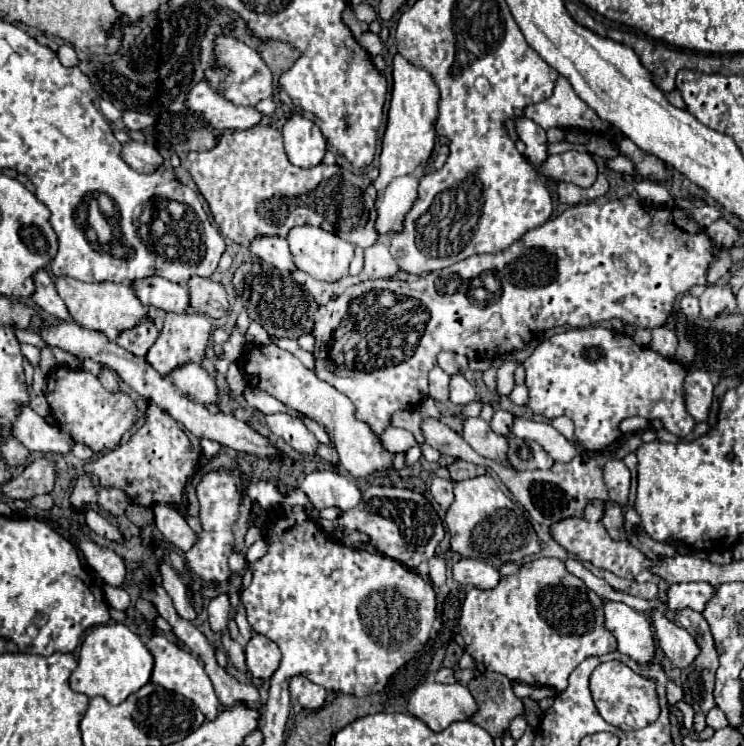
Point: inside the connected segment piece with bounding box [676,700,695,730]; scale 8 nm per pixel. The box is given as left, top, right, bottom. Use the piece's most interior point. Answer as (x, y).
(688, 713)

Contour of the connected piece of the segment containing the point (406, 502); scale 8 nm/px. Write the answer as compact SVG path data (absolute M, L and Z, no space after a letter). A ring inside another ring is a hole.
M369 486L361 502L353 508L343 512L337 520L319 520L319 526L327 532L333 534L337 528L339 530L359 530L369 536L369 544L385 554L387 558L393 558L401 562L403 566L415 570L421 562L427 562L429 558L435 556L435 548L443 540L443 524L437 512L433 510L431 502L413 490L407 488L395 488L395 486Z

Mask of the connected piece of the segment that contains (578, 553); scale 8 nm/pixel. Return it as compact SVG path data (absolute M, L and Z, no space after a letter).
M593 502L585 508L585 516L583 518L567 518L559 524L555 524L551 528L553 538L577 560L581 562L591 562L597 568L609 570L621 578L629 578L629 580L637 580L637 582L647 582L653 578L653 574L649 572L651 560L645 558L645 554L641 554L637 548L633 548L629 542L615 542L607 530L601 524L601 514L603 514L603 504L601 502Z

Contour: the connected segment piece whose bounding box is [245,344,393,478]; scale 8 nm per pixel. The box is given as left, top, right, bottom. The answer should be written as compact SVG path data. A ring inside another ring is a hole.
M275 344L255 346L253 354L257 354L253 356L253 368L245 370L245 374L249 376L249 384L277 398L287 408L293 408L303 416L319 422L329 432L341 464L353 478L365 478L373 470L387 468L391 464L393 454L383 450L379 438L371 432L371 428L355 418L355 406L347 396L337 392L331 384L321 382L313 370L305 368L291 352L281 350Z

